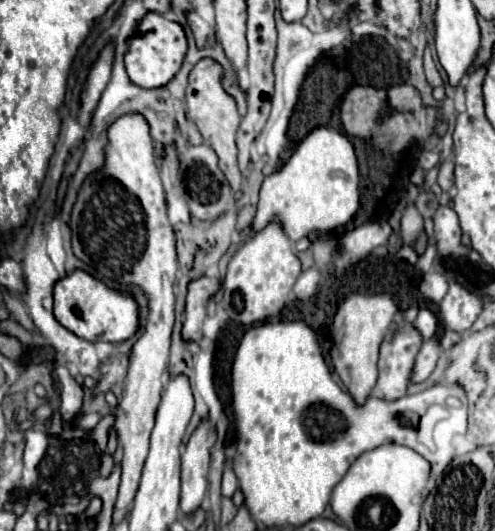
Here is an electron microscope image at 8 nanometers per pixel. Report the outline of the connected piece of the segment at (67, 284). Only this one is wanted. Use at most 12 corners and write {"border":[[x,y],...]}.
{"border":[[84,271],[54,285],[54,317],[86,341],[138,329],[132,297]]}

